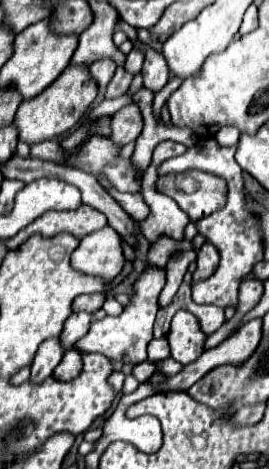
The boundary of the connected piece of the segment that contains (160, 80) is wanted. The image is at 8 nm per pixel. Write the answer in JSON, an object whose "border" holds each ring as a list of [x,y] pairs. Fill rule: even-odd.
{"border":[[[141,44],[141,48],[147,52],[147,60],[143,64],[145,88],[149,88],[151,92],[159,92],[169,82],[167,62],[165,62],[165,58],[161,54],[155,54],[153,48],[147,48],[145,44]]]}

